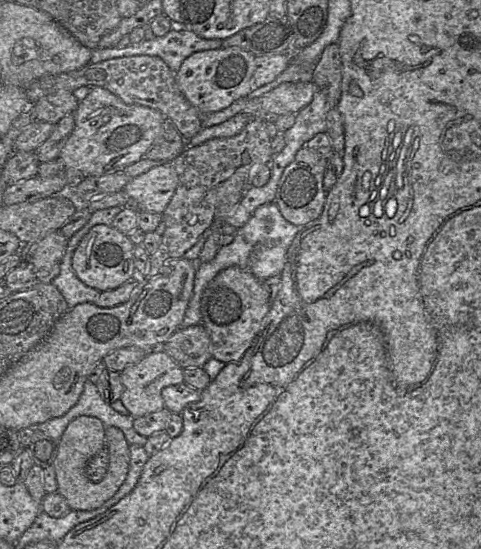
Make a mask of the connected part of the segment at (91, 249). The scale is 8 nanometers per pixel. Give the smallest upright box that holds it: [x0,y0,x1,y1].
[72,226,135,292]

